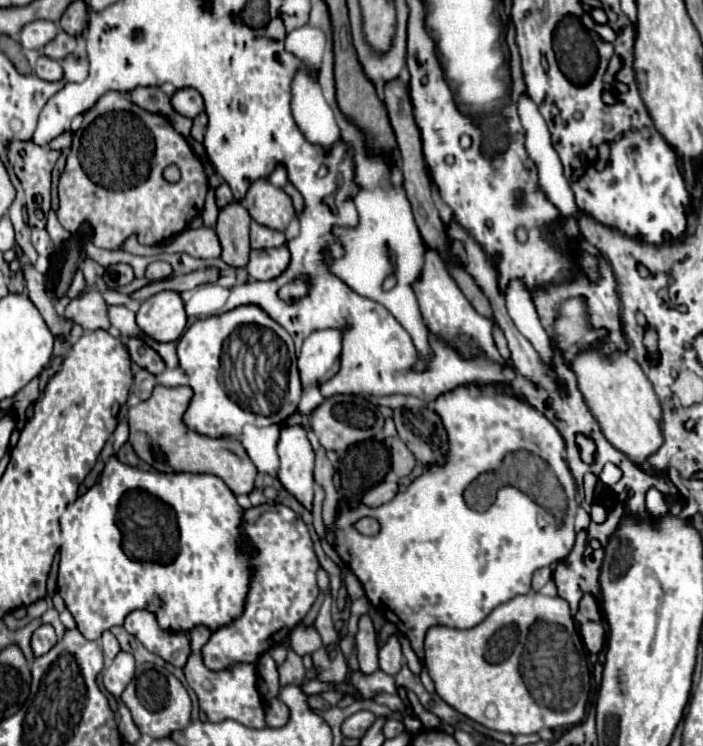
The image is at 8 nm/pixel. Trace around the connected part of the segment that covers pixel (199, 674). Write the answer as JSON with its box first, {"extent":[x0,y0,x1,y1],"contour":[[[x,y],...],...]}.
{"extent":[183,627,265,729],"contour":[[[195,627],[189,633],[189,639],[191,639],[191,655],[189,655],[183,671],[185,671],[185,679],[187,679],[189,687],[197,693],[201,711],[205,711],[209,721],[221,723],[225,719],[233,719],[245,727],[253,727],[253,729],[265,727],[265,699],[259,693],[257,665],[255,663],[237,663],[229,669],[211,671],[205,667],[203,657],[201,657],[201,649],[203,649],[205,641],[209,639],[209,629]]]}

